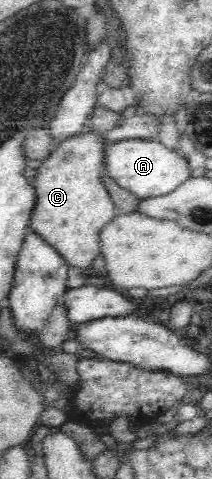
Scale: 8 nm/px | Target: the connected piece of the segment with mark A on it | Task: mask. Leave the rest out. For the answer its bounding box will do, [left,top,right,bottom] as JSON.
[104,138,189,199]

